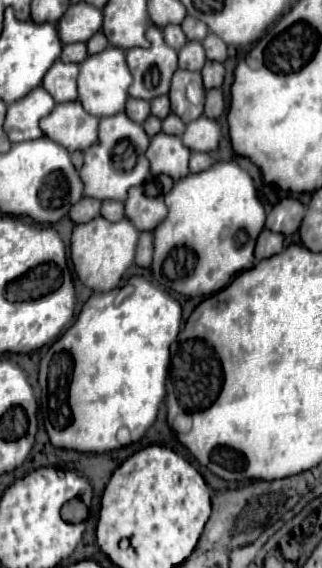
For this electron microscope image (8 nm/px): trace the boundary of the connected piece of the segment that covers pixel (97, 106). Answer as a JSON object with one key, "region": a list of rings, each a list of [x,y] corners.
{"region":[[[109,46],[99,54],[87,56],[87,60],[81,62],[79,78],[77,78],[77,88],[79,88],[79,102],[87,112],[91,112],[97,118],[103,116],[115,116],[125,110],[127,102],[127,88],[131,84],[131,72],[125,62],[125,50]]]}

